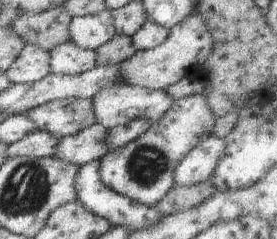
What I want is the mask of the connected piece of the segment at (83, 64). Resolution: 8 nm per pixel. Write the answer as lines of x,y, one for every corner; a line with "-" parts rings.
72,42
55,46
49,50
49,55
52,75
79,75
97,65
95,50
81,49

